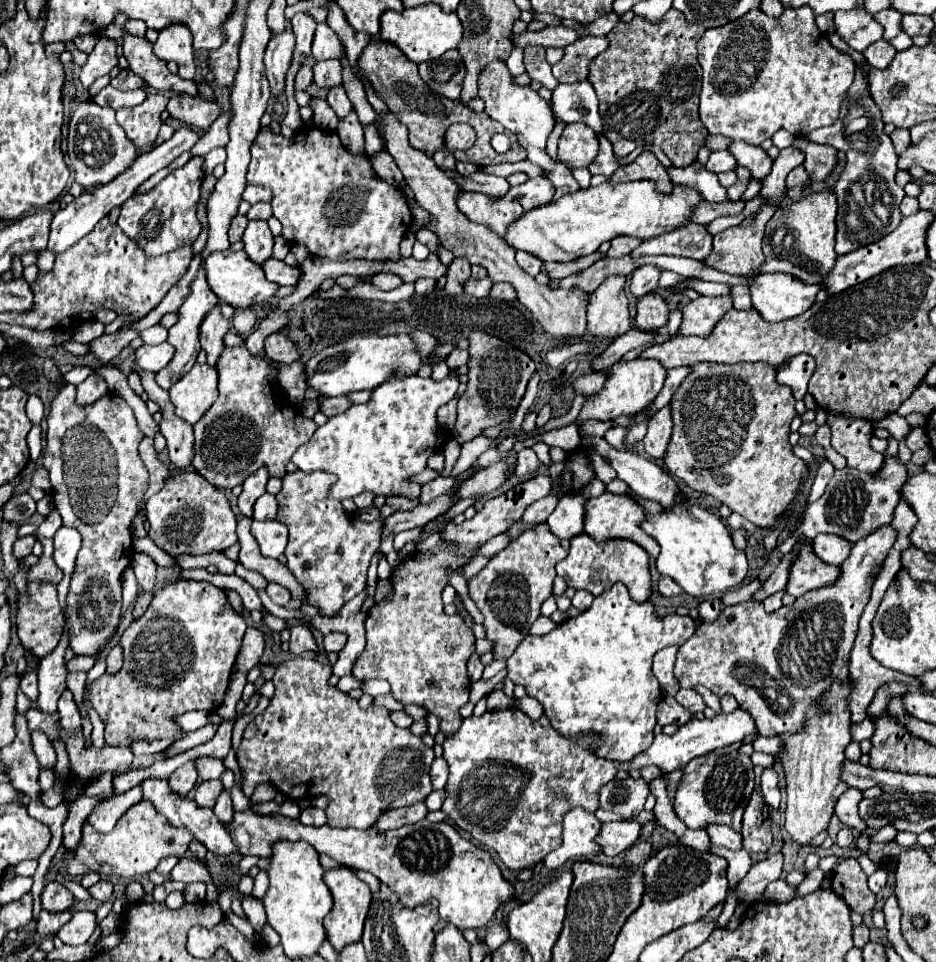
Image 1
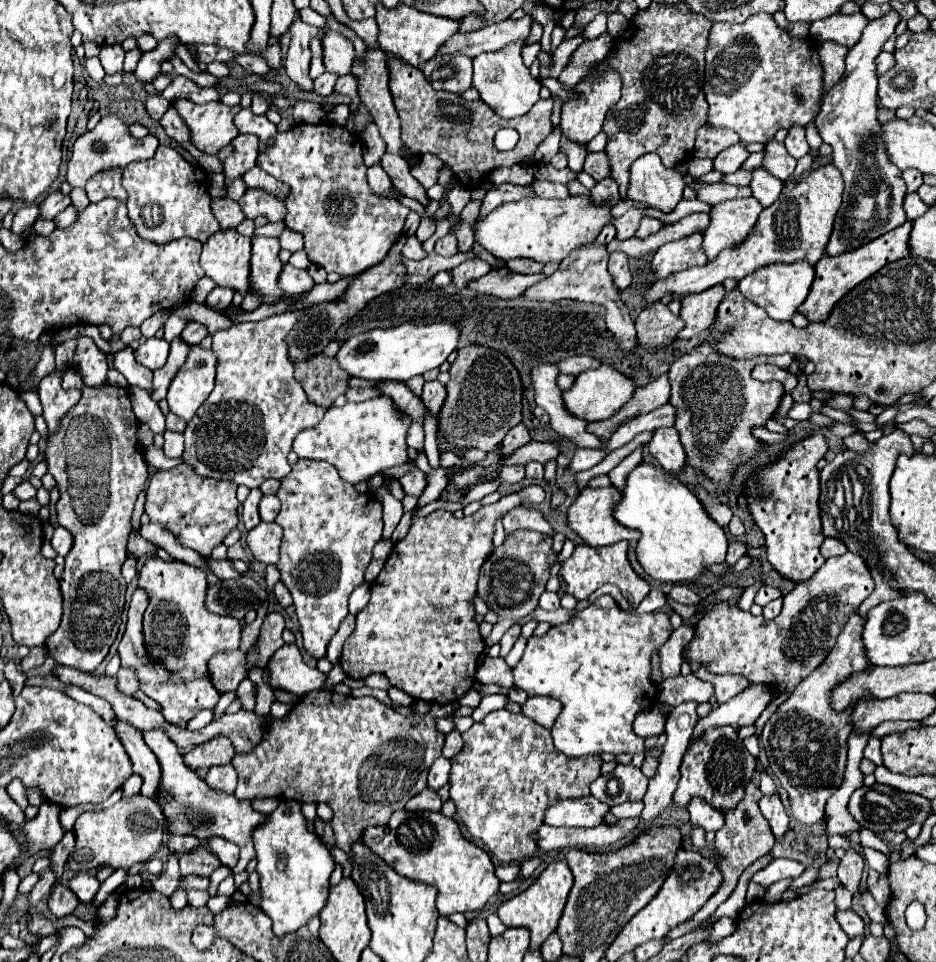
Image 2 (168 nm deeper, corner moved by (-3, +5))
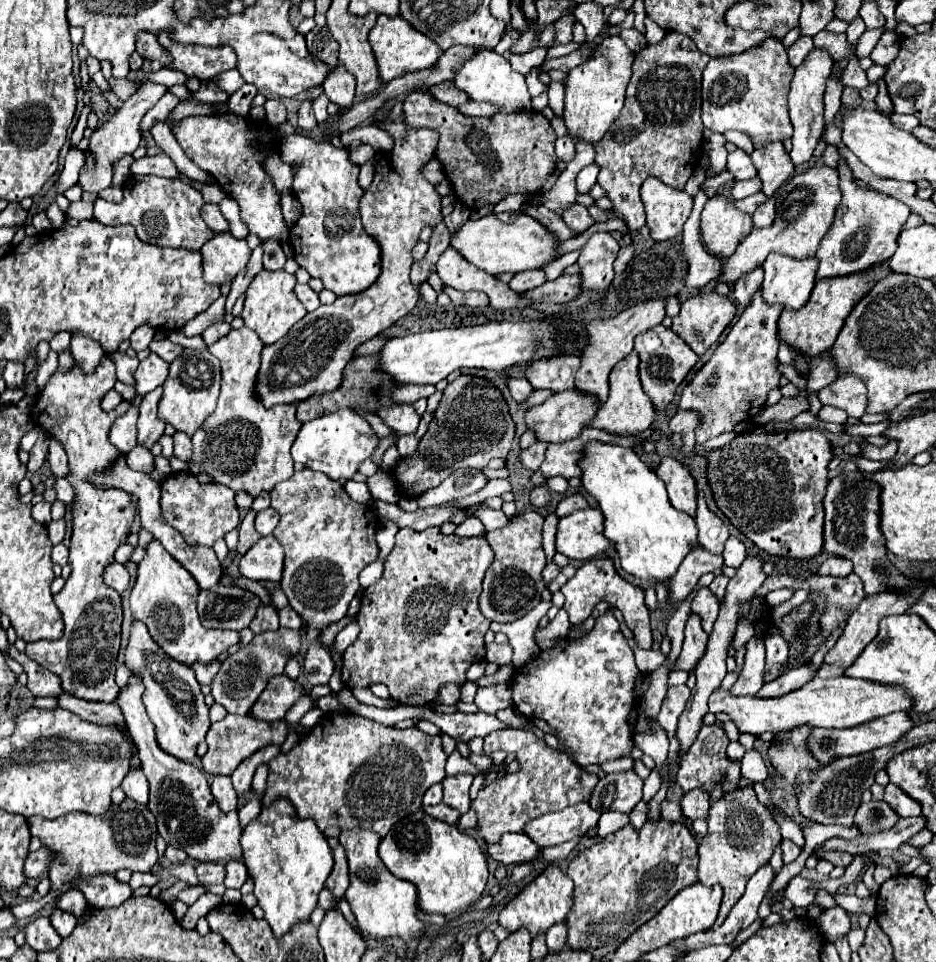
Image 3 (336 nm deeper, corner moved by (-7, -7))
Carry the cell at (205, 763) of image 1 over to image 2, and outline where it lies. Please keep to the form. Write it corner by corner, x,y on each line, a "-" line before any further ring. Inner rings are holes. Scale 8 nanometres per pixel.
227,764
227,766
211,766
209,772
207,772
205,782
213,790
221,790
221,792
233,794
235,792
235,786
237,786
237,772
235,772
233,764

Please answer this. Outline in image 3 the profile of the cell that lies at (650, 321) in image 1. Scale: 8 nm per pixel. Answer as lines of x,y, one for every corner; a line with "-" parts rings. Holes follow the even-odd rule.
655,326
647,332
641,332
635,338
635,352
639,354
639,380
647,392
651,404
657,410
665,410
675,396
677,386
685,380
689,370
699,362
699,356
671,330
665,326

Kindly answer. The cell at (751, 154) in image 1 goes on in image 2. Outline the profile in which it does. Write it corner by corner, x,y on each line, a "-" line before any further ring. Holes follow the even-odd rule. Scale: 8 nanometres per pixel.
755,168
753,172
753,180
751,180
751,190
753,190
753,196
763,204
763,206
771,206
777,198
779,198
779,192
783,188
783,182
779,182
775,176
771,176
771,172
767,172
765,168

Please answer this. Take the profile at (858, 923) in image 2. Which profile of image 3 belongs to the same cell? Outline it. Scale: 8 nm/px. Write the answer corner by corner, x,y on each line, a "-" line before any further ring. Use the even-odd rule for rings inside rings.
837,906
823,910
823,914
815,920
815,924
821,928
825,938
831,942
841,938
843,934
849,934
849,930
851,930
851,922
849,922
847,912
843,908
837,908

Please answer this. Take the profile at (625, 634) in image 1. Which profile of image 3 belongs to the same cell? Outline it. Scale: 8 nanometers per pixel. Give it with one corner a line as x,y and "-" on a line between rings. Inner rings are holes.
611,612
597,618
595,628
579,642
559,640
557,646
541,652
535,660
525,664
513,678
513,706
525,718
541,718
551,728
559,732
559,742
573,754
575,764
603,764
621,756
629,756
633,746
633,734
629,730
627,718
637,706
635,698
635,676
639,674
631,648
619,630
619,622

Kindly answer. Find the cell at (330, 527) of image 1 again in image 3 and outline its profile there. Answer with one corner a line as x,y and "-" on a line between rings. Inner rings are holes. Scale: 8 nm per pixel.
307,468
275,484
271,490
271,508
279,512
279,524
273,536
285,548
281,588
291,608
309,624
307,640
311,646
303,664
305,676
313,686
329,684
333,660
317,636
325,626
347,614
347,606
359,590
359,572
377,560
377,516
371,506
351,500
339,482

